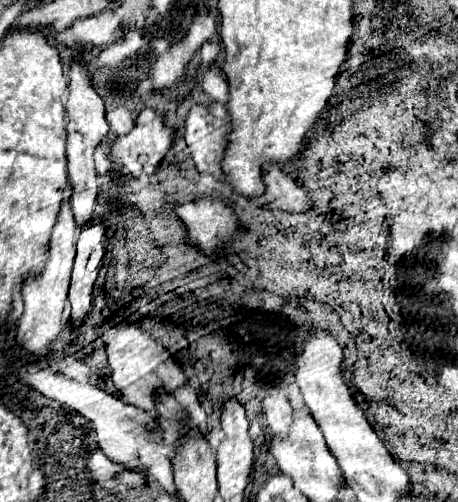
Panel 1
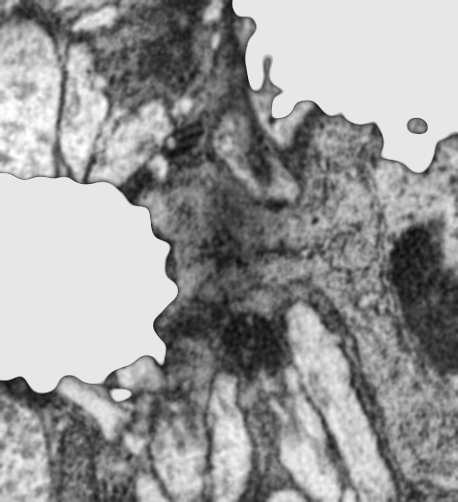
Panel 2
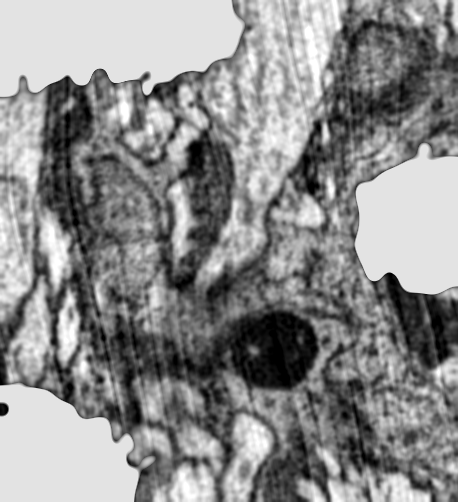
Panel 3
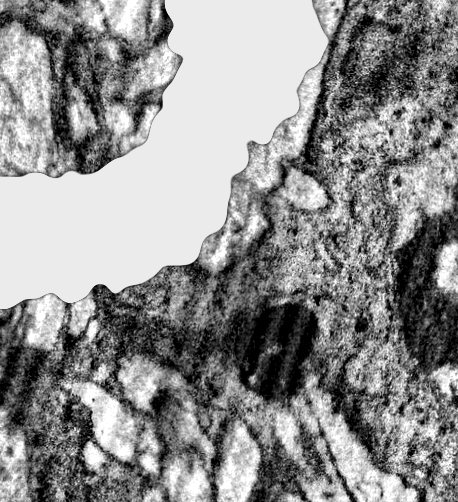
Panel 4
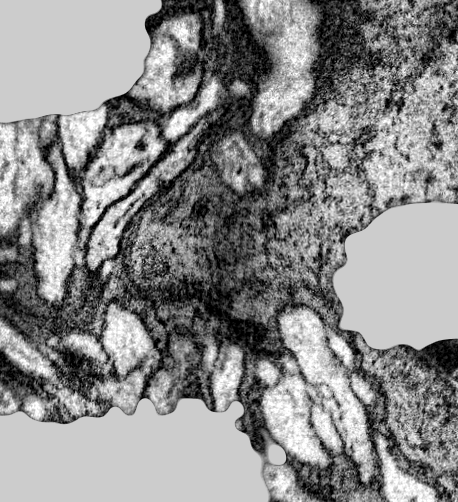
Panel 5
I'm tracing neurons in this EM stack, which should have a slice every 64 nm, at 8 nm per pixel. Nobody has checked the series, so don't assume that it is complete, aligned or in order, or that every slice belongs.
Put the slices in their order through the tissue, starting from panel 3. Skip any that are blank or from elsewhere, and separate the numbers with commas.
3, 4, 1, 2, 5

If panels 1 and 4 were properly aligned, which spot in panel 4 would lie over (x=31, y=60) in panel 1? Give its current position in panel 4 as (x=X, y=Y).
(x=22, y=43)

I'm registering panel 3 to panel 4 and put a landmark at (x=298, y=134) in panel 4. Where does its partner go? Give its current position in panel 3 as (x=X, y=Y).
(x=296, y=138)

